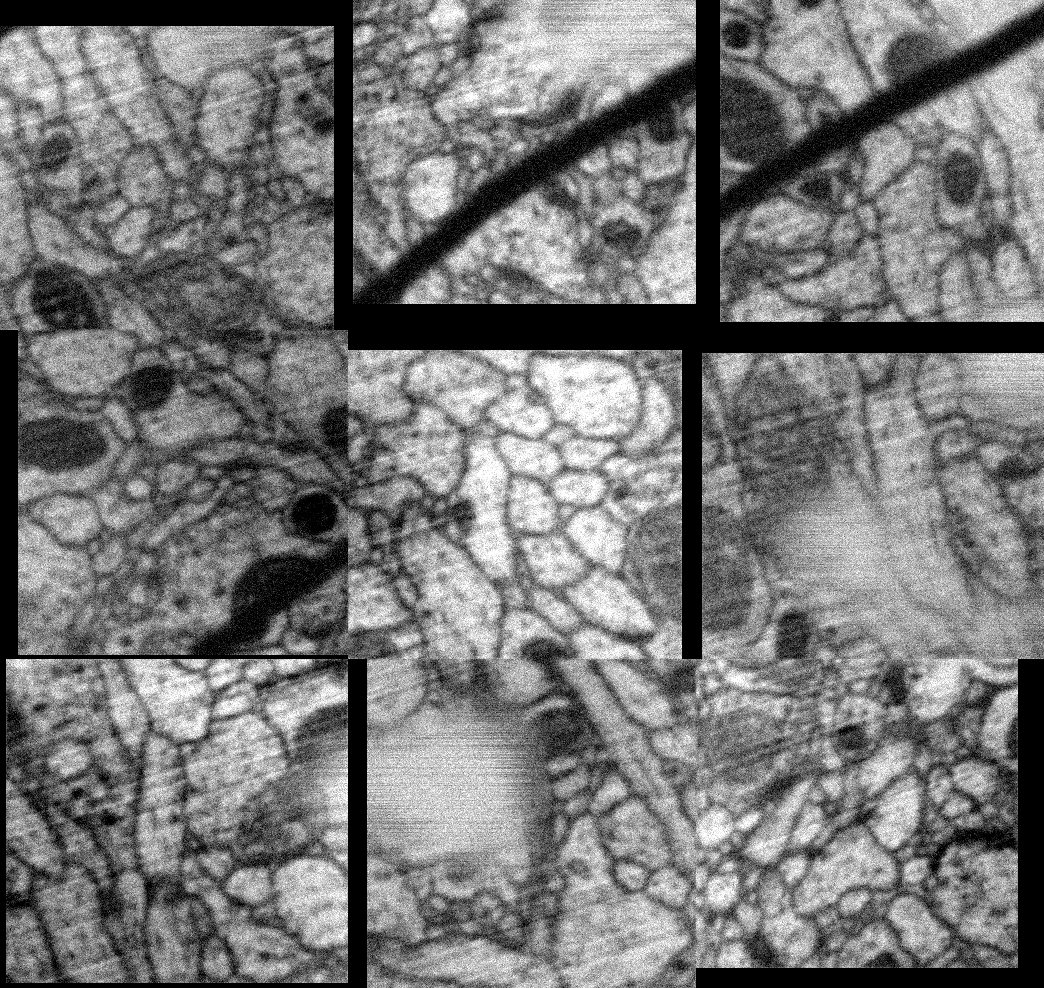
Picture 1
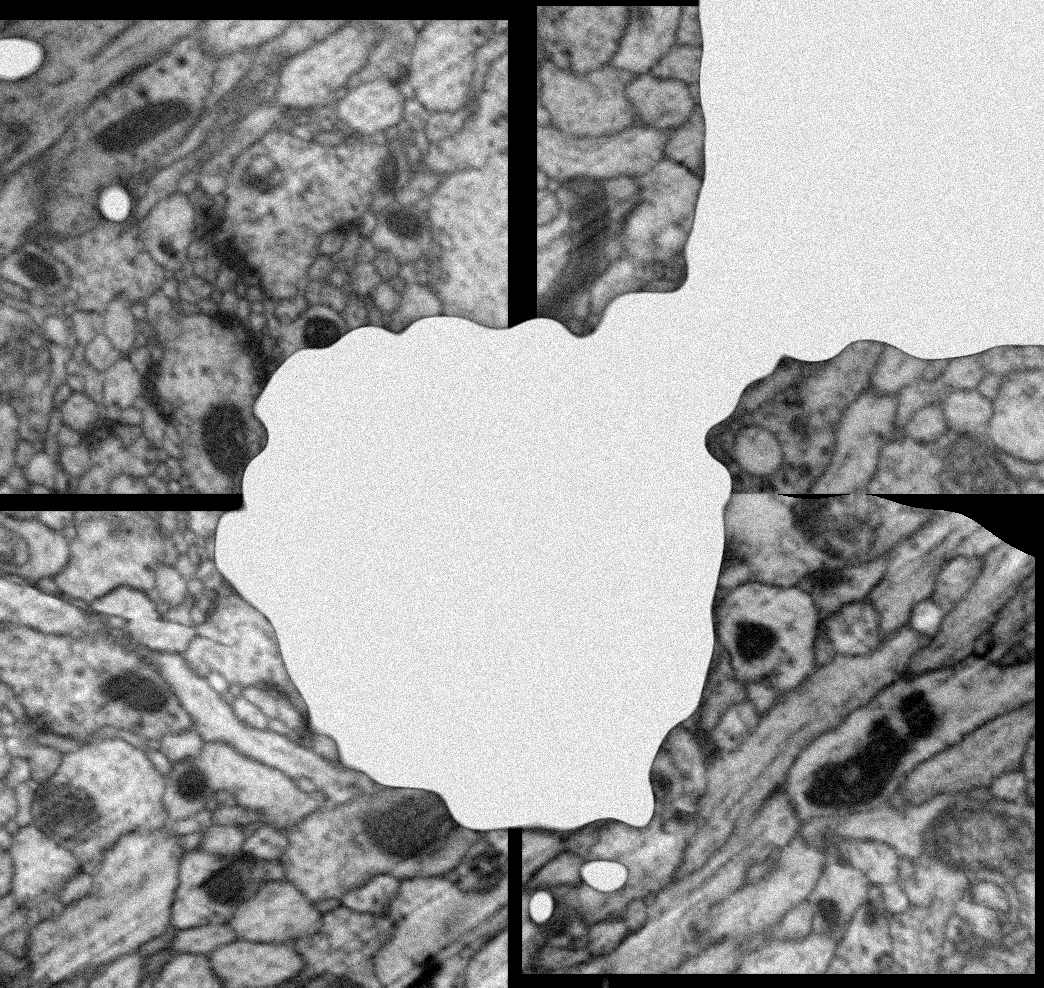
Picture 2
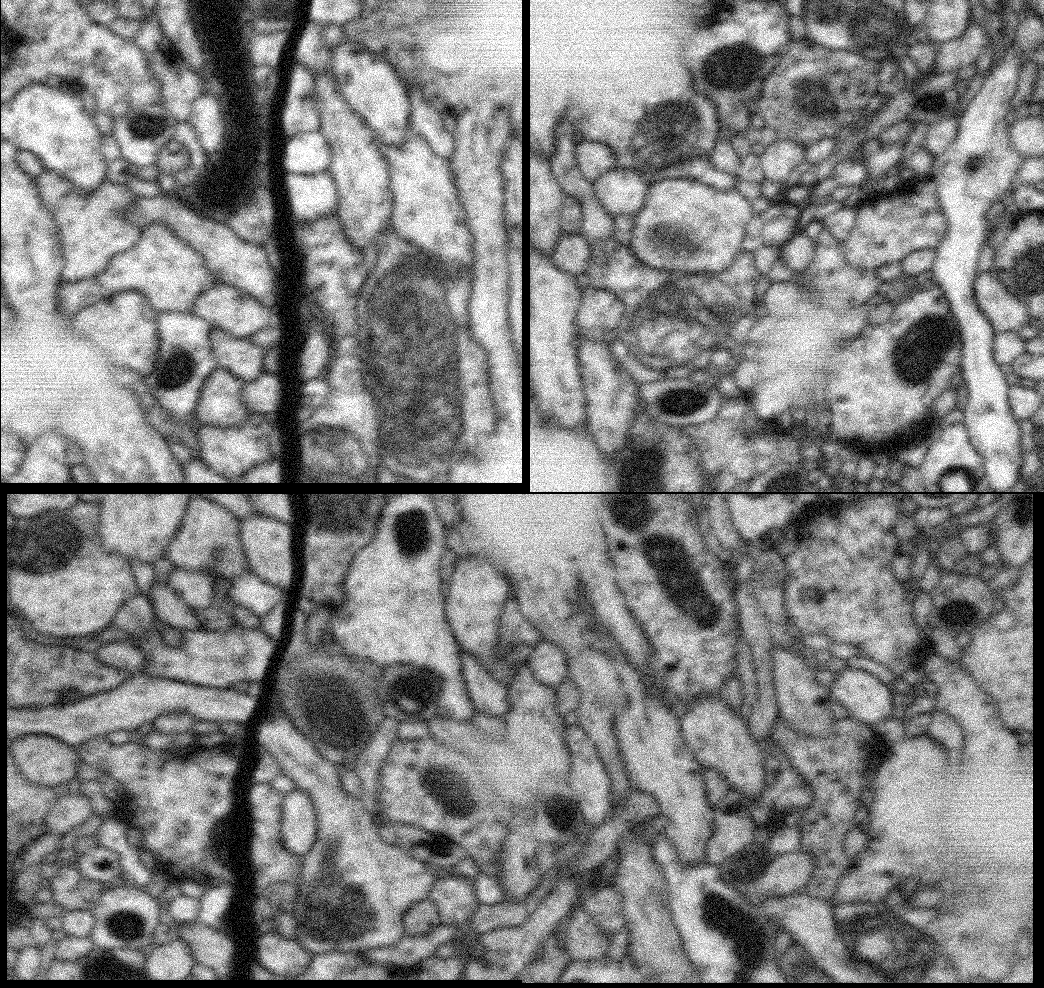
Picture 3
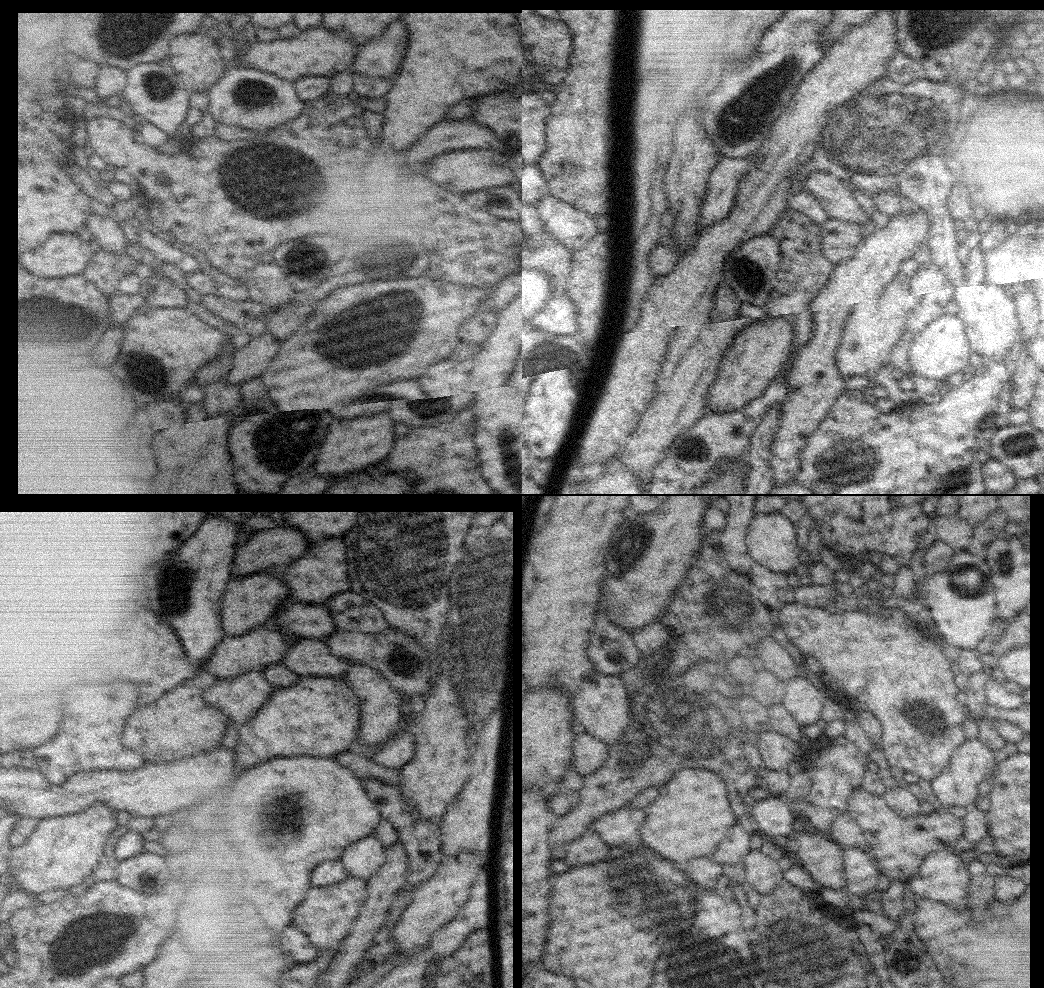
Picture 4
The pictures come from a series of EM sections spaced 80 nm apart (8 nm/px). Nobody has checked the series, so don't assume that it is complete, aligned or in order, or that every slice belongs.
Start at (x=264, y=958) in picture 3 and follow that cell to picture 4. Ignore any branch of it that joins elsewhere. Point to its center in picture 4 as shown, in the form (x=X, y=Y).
(x=381, y=56)

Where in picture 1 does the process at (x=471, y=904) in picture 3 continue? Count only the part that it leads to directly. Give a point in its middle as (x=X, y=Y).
(x=844, y=233)

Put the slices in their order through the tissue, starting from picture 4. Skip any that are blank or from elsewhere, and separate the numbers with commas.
4, 1, 2, 3

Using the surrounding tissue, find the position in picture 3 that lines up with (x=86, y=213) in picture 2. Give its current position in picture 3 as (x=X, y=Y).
(x=689, y=476)

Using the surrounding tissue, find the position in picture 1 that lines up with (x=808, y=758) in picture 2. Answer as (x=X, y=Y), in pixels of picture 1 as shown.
(x=18, y=306)

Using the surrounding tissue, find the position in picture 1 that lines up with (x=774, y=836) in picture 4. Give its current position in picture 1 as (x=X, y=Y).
(x=726, y=870)

